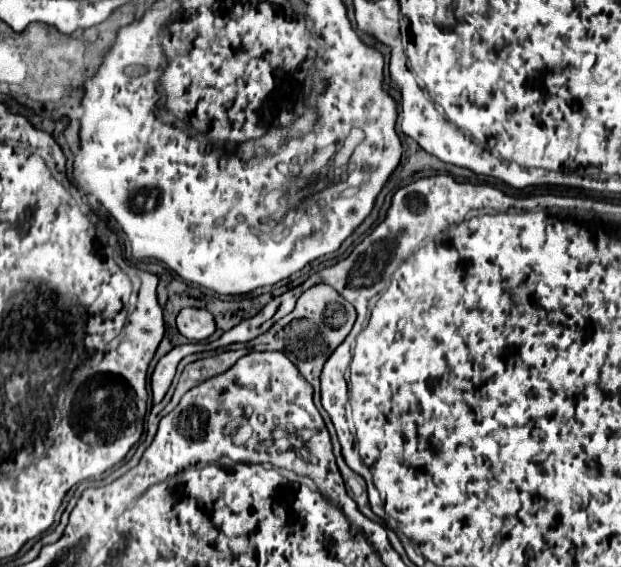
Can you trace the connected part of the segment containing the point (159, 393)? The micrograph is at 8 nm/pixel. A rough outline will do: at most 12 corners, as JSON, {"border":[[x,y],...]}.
{"border":[[206,343],[174,347],[150,377],[152,403],[166,395],[180,359],[208,349]]}

